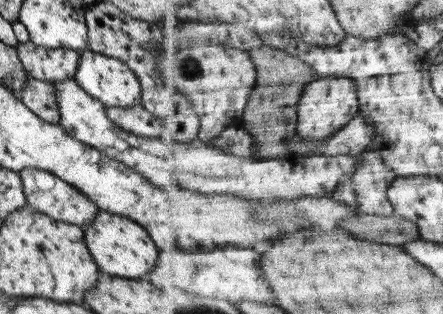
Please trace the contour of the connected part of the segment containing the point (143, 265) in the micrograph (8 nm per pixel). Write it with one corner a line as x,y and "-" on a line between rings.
97,211
93,220
82,227
82,238
99,272
117,278
146,280
159,256
159,250
141,226
107,211

